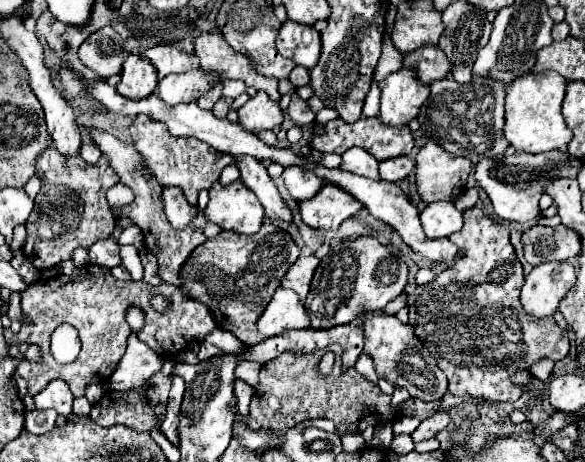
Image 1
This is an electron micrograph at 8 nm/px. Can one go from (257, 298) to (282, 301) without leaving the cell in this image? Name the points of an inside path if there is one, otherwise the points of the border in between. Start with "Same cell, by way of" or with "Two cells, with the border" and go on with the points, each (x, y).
Two cells, with the border (266, 339), (257, 330), (256, 323), (262, 311), (265, 310), (270, 299), (273, 297), (275, 290), (280, 287)

